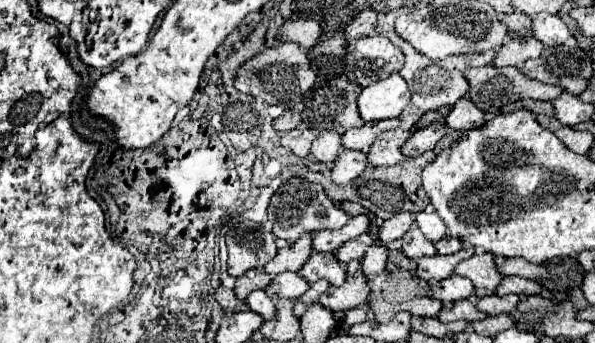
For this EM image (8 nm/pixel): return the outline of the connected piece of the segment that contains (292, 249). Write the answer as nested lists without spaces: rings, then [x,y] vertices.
[[[302,234],[302,238],[298,238],[298,242],[292,242],[286,248],[280,248],[278,254],[264,266],[264,270],[270,276],[282,274],[286,270],[298,272],[302,268],[302,264],[306,264],[310,254],[312,254],[312,236]]]

